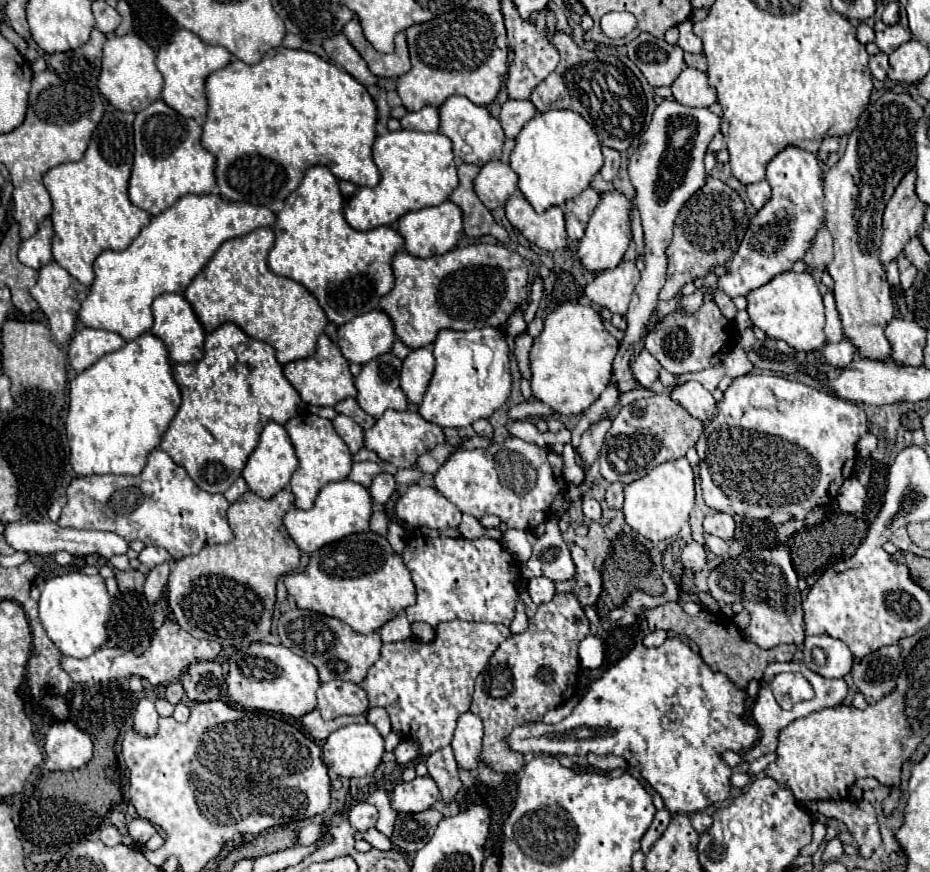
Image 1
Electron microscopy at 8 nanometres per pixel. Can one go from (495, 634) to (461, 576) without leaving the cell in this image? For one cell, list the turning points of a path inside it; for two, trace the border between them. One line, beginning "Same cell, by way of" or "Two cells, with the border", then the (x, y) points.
Two cells, with the border (434, 628), (437, 625), (439, 625), (439, 623), (444, 623), (445, 621), (452, 621), (455, 619), (490, 624), (503, 624), (509, 626)

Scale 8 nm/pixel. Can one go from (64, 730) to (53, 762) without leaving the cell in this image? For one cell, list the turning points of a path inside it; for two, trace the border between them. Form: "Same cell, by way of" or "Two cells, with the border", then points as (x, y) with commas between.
Same cell, by way of (66, 748)

